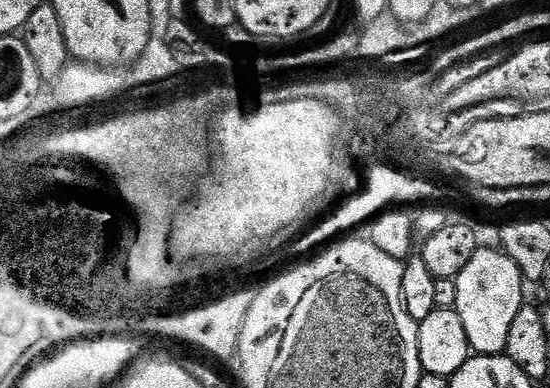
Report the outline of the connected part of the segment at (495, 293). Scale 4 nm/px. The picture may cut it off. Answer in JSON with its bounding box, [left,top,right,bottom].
[454,249,525,354]

